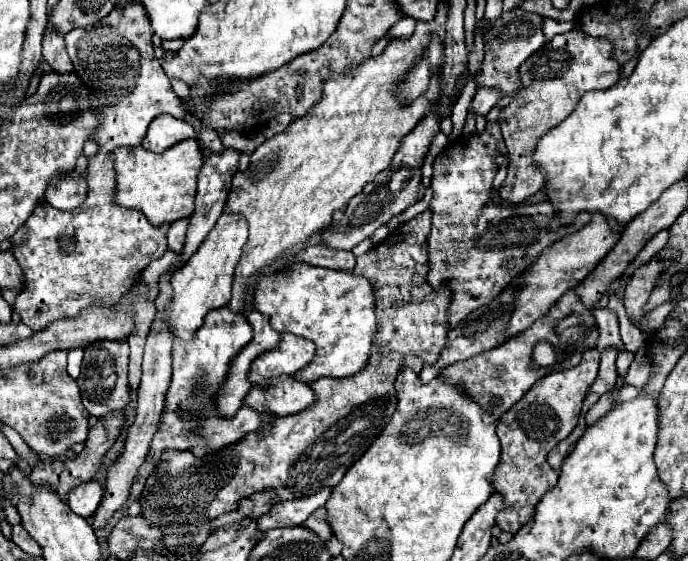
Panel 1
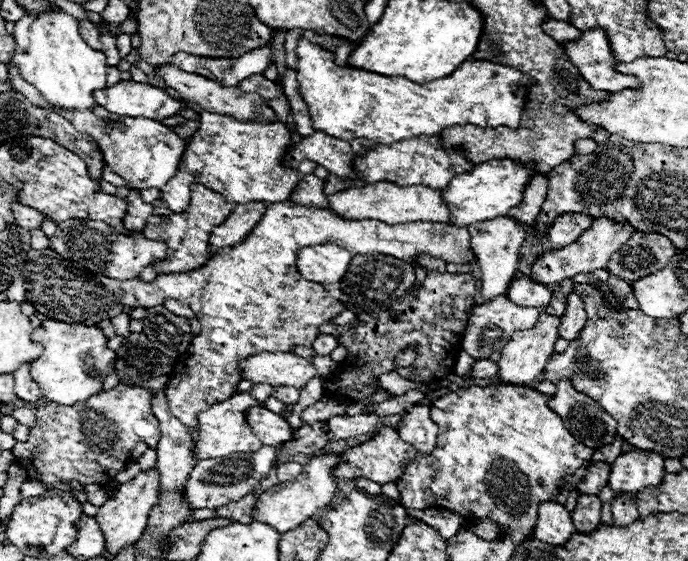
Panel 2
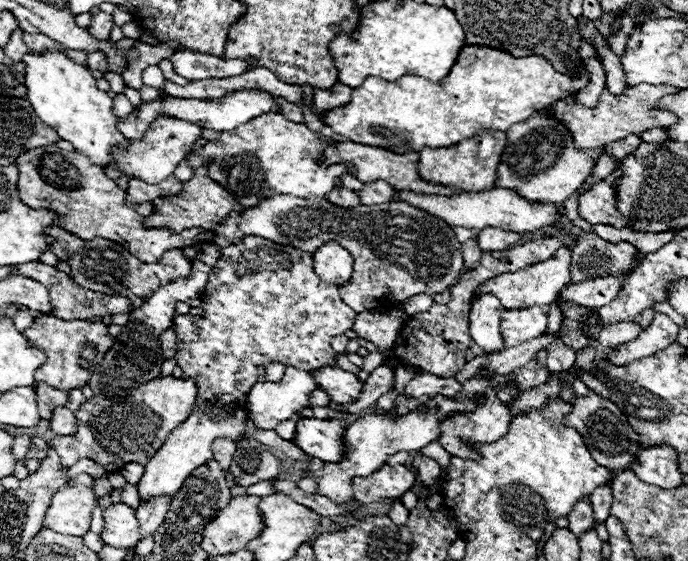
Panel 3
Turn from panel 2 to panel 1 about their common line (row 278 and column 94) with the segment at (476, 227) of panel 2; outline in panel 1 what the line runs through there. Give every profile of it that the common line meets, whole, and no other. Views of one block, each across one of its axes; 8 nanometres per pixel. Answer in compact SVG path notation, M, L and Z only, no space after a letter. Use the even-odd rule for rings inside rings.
M90 480L90 482L80 484L78 488L70 490L70 494L68 494L68 506L76 514L80 514L82 518L90 518L96 512L98 504L102 500L102 494L104 494L102 486L98 482L94 482L94 480Z

